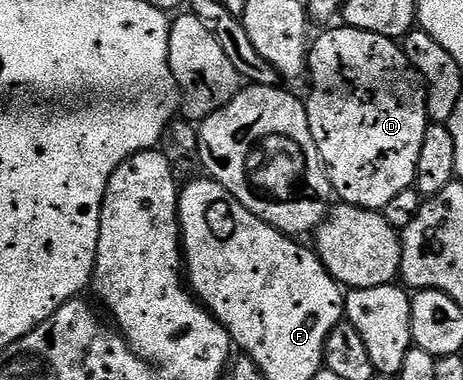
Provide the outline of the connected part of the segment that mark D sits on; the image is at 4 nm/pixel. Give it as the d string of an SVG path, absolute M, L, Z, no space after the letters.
M328 27L323 30L324 33L320 38L313 40L311 42L309 51L308 51L308 68L307 72L312 73L312 94L309 97L306 97L306 104L308 106L308 118L310 119L310 135L314 135L314 143L318 143L318 151L320 152L320 157L324 161L324 166L328 168L328 178L332 181L332 192L343 204L346 205L357 205L363 209L374 209L377 211L382 211L386 207L386 203L390 203L390 199L394 199L394 195L399 195L401 191L406 191L407 189L413 188L416 184L416 172L418 171L418 155L422 155L422 139L426 135L426 131L429 127L428 119L428 95L424 87L423 81L420 80L417 72L413 69L412 65L408 61L408 57L404 54L403 48L393 38L383 37L378 35L374 31L362 31L361 29L349 29L347 27L339 27L340 29L332 29L336 27Z

